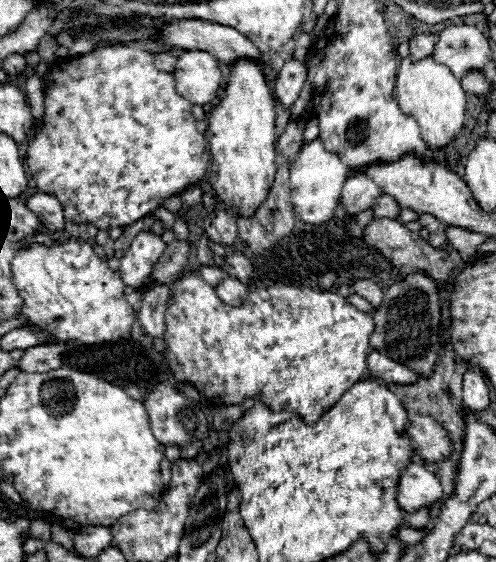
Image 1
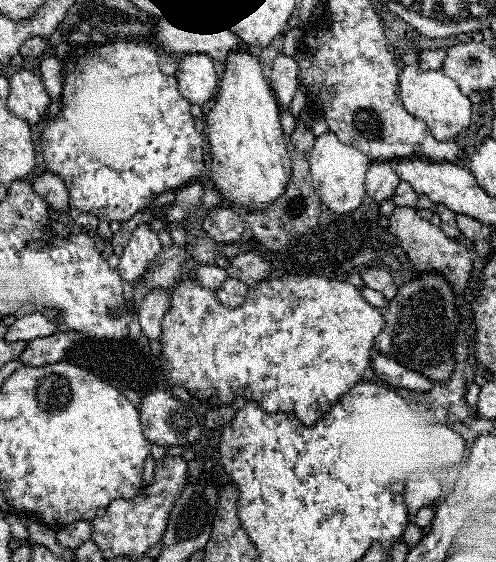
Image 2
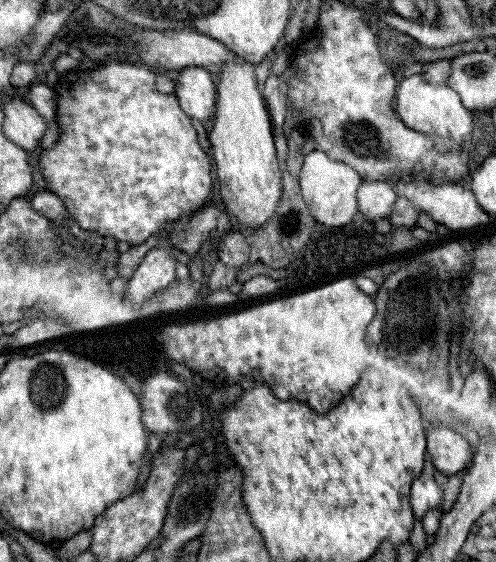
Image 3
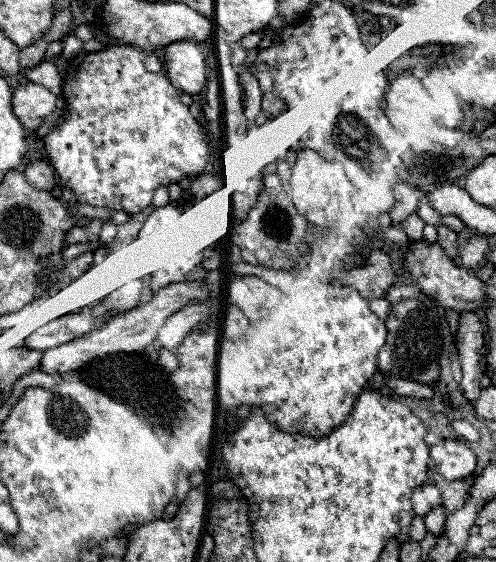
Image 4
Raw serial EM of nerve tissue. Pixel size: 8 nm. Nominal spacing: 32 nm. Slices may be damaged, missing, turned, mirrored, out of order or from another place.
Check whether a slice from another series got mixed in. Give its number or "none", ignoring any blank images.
none

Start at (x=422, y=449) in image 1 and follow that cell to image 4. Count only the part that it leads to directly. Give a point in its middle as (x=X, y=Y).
(x=456, y=460)

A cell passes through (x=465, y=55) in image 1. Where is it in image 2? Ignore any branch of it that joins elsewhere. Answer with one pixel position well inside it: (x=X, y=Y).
(x=474, y=67)

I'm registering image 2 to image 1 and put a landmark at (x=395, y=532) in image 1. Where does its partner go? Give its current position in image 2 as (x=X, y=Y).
(x=402, y=537)

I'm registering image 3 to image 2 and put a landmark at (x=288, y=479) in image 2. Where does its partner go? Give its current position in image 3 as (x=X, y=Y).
(x=298, y=466)

